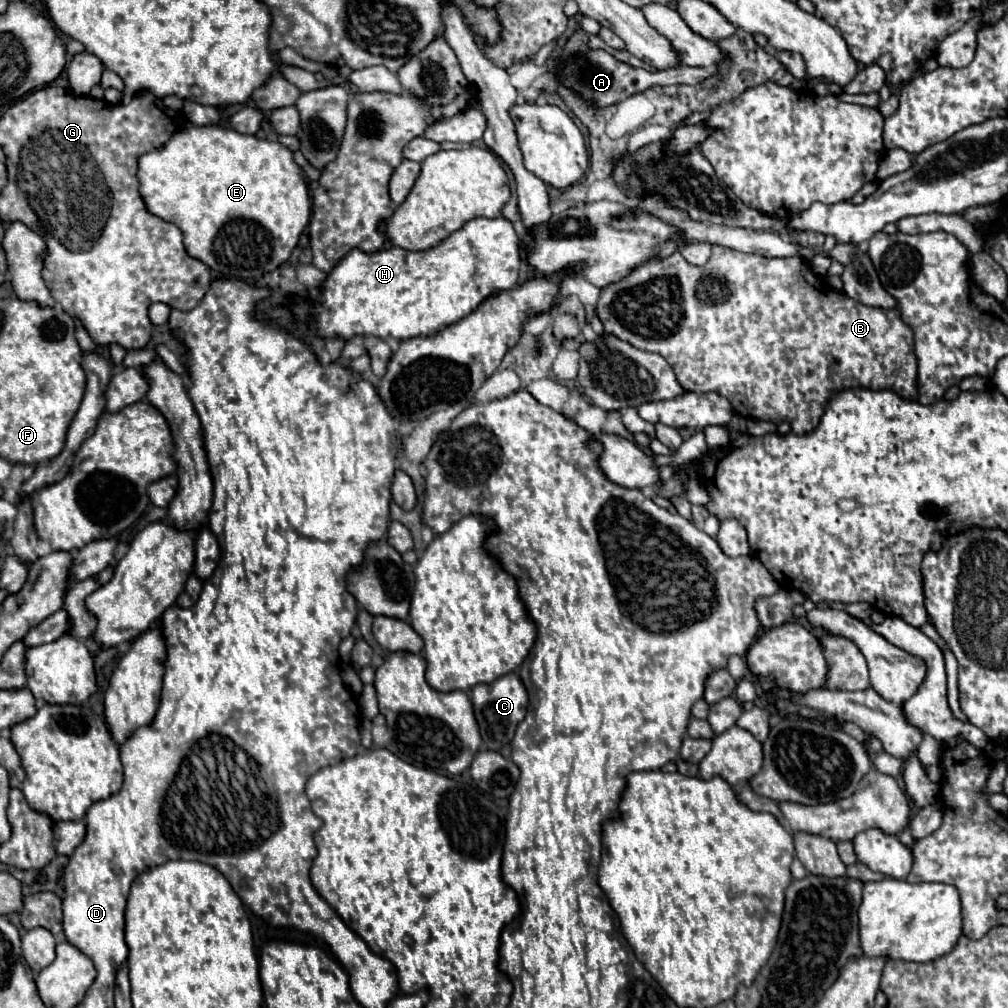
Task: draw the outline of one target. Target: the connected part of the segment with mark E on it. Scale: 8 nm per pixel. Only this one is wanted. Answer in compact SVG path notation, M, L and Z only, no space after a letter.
M185 124L185 128L177 130L167 144L163 144L157 150L151 150L147 154L143 154L139 158L139 172L137 178L141 182L141 196L147 204L147 210L175 226L181 228L183 236L185 236L185 250L189 256L205 262L211 270L215 270L217 274L225 276L225 278L241 278L245 282L257 282L263 274L273 272L275 268L279 268L283 262L289 260L293 248L299 242L299 234L303 232L303 228L309 224L309 216L311 216L311 198L309 198L309 190L307 184L301 176L301 168L295 164L293 160L293 152L283 146L281 142L269 142L269 140L259 140L257 136L249 136L249 134L239 134L233 128L225 128L225 126L191 126Z

